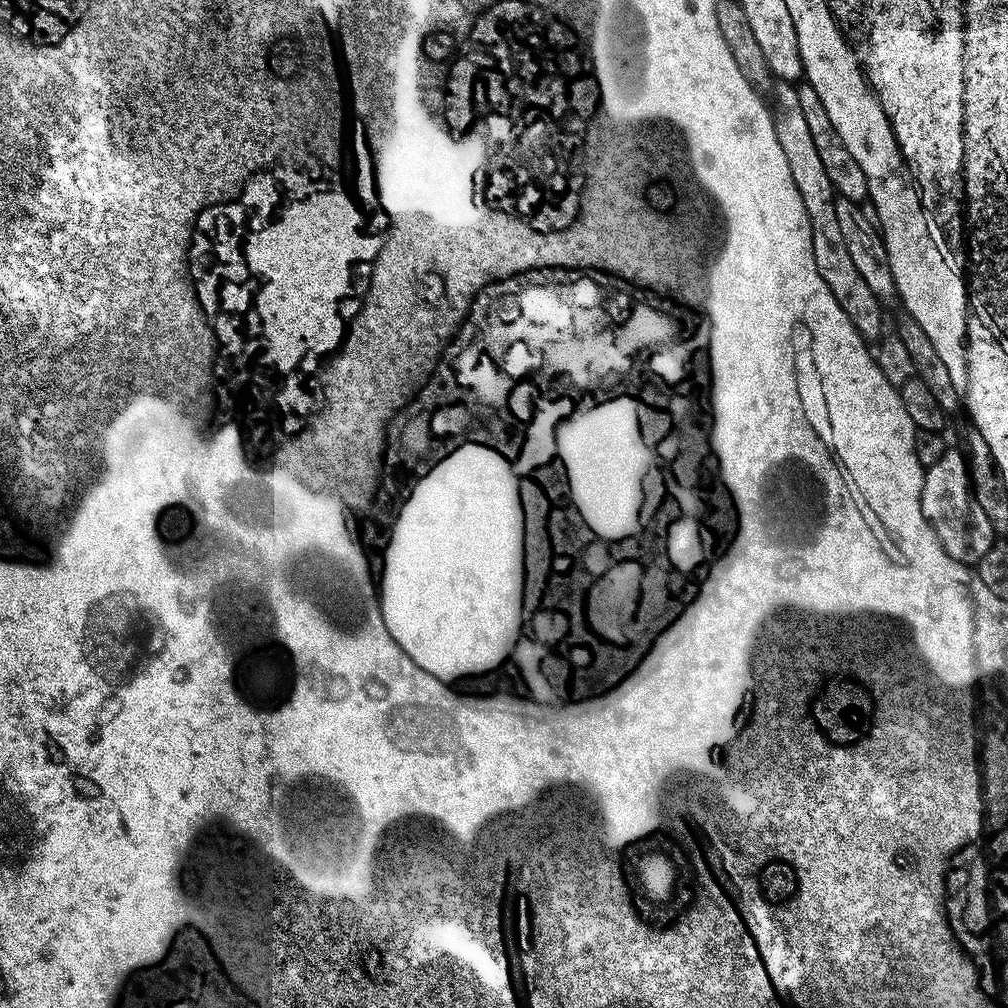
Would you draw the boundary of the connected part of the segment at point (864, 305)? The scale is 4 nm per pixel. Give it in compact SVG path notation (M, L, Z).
M794 94L794 96L782 97L780 113L777 111L774 119L782 154L786 154L786 162L790 166L794 186L798 186L798 194L802 194L802 206L806 206L812 235L814 262L818 266L818 274L822 274L822 282L830 286L830 294L838 298L838 306L846 310L846 318L854 322L858 334L864 337L865 341L875 341L881 335L879 334L880 327L884 324L884 316L880 313L882 302L874 294L874 290L866 286L862 274L858 274L858 269L854 267L854 261L850 259L850 253L846 250L846 242L842 239L842 229L838 227L838 217L834 214L836 190L832 187L830 178L826 178L822 158L818 158L818 146L814 146L814 138L810 130L806 130L806 118L802 118L800 109L800 96Z

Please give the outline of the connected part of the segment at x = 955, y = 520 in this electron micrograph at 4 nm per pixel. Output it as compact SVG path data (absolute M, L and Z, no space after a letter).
M946 450L942 458L938 458L938 462L934 462L934 466L925 471L922 514L927 518L934 534L938 534L946 554L950 558L961 560L963 564L975 565L984 557L986 550L990 550L994 542L990 518L982 514L982 506L978 506L972 493L963 451Z

